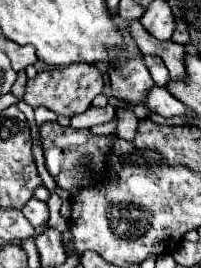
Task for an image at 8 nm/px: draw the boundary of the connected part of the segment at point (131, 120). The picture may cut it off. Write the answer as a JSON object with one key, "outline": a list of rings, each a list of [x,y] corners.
{"outline":[[[120,107],[120,109],[116,109],[116,119],[118,119],[116,133],[126,141],[134,141],[134,133],[138,127],[138,117],[134,115],[134,111]]]}

